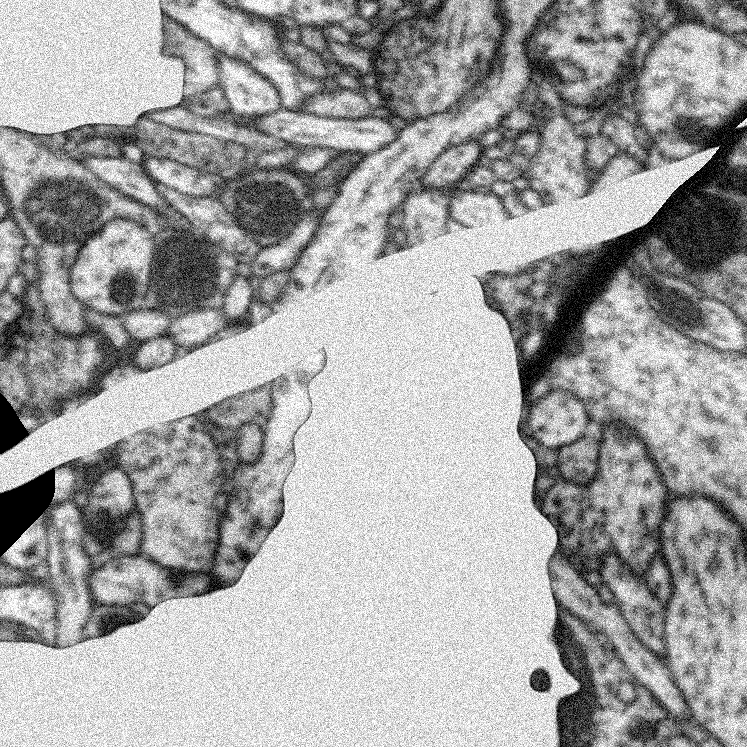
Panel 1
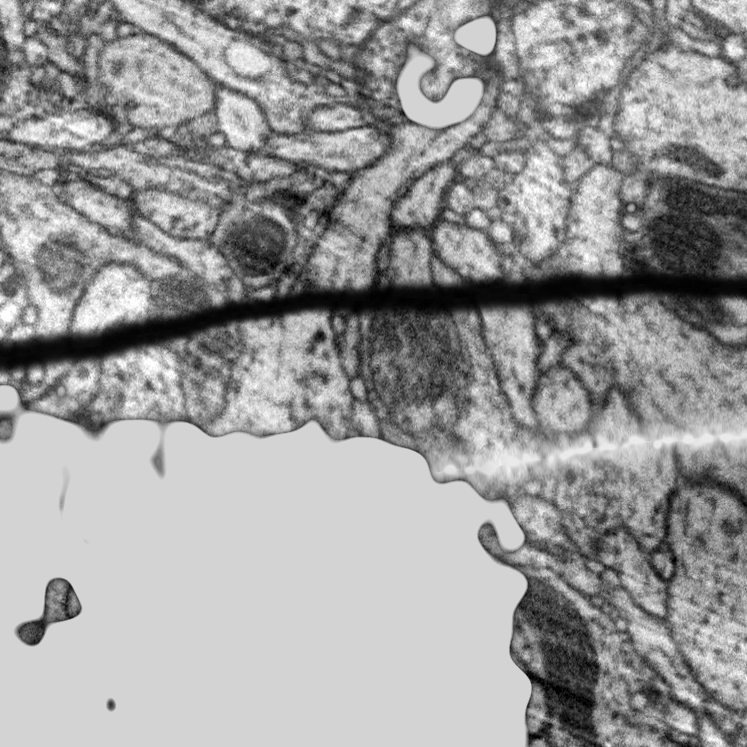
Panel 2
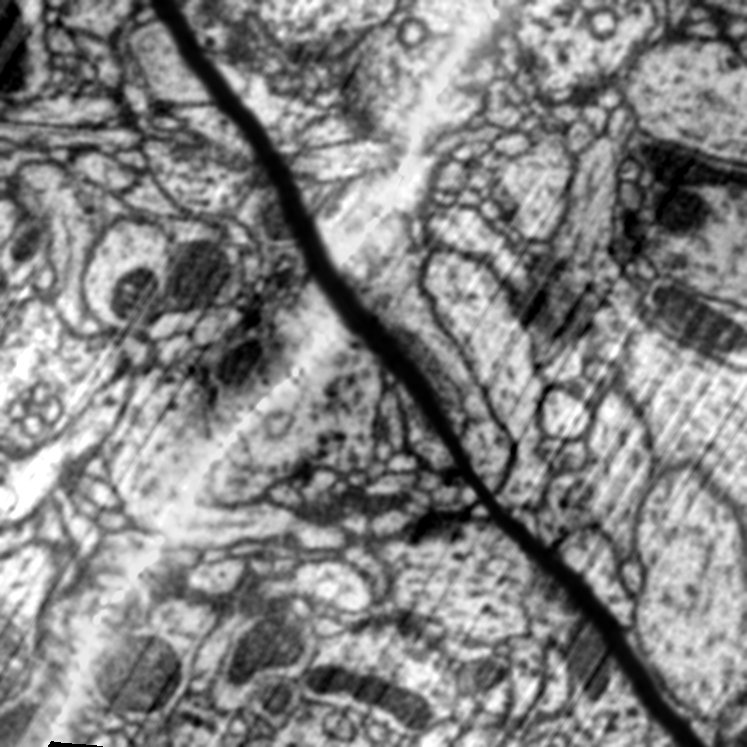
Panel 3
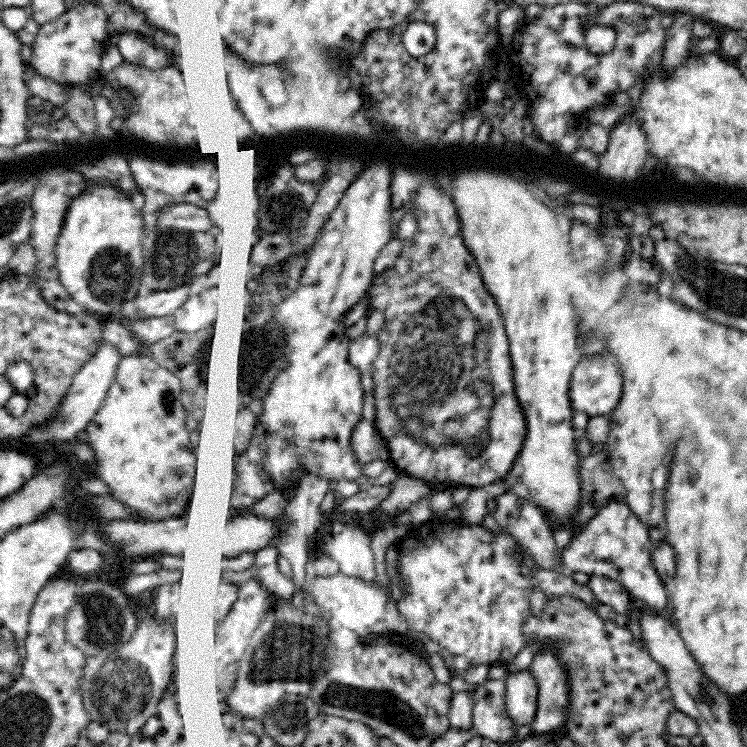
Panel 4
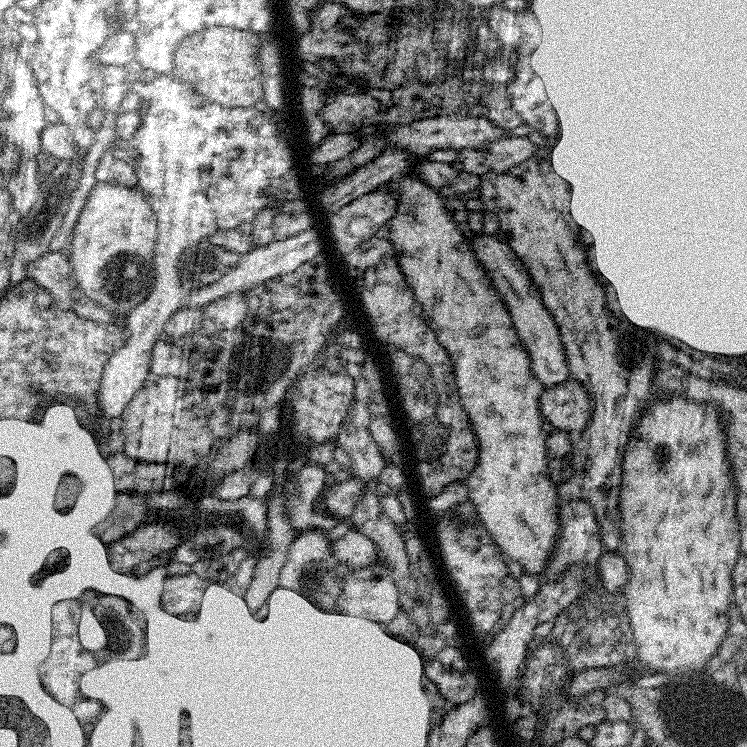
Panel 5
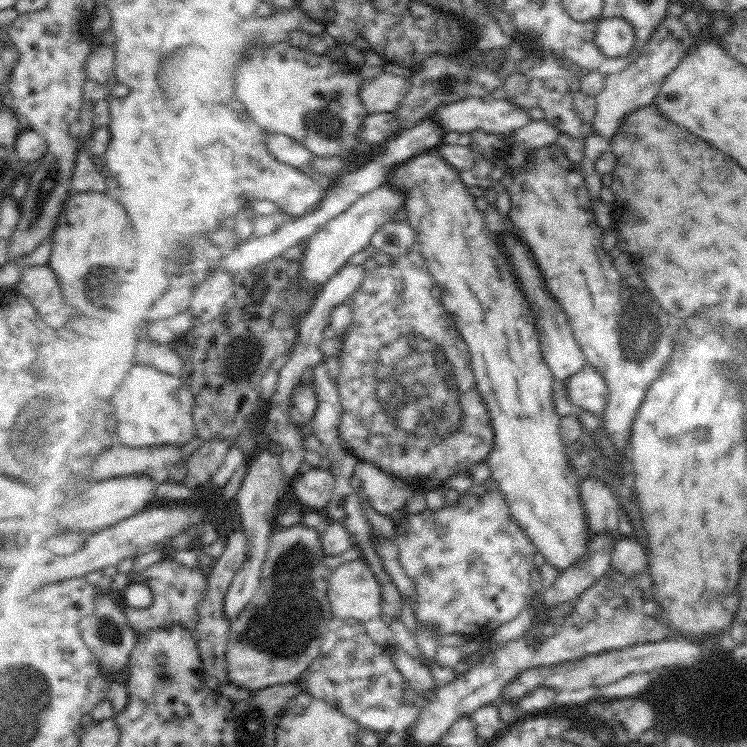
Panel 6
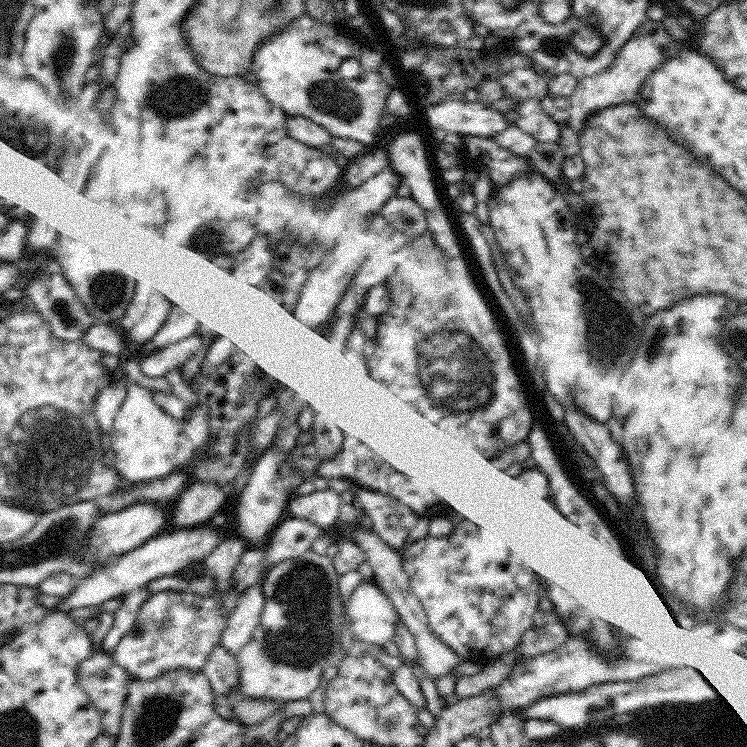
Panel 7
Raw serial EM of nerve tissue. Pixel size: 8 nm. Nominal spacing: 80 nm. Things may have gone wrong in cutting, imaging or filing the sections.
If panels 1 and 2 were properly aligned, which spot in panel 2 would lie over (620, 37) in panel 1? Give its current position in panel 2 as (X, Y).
(602, 53)

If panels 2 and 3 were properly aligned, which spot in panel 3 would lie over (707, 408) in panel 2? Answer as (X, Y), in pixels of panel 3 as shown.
(708, 416)

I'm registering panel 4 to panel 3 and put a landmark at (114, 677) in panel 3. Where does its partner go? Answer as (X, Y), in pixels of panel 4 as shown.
(102, 693)

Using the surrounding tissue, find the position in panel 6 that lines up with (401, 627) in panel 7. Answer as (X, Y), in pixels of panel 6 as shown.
(392, 604)

